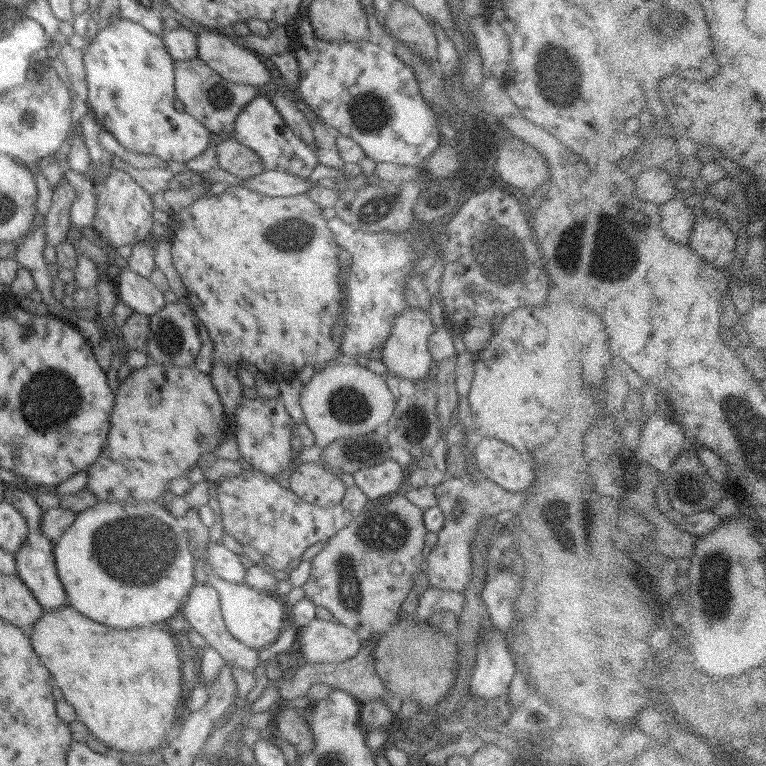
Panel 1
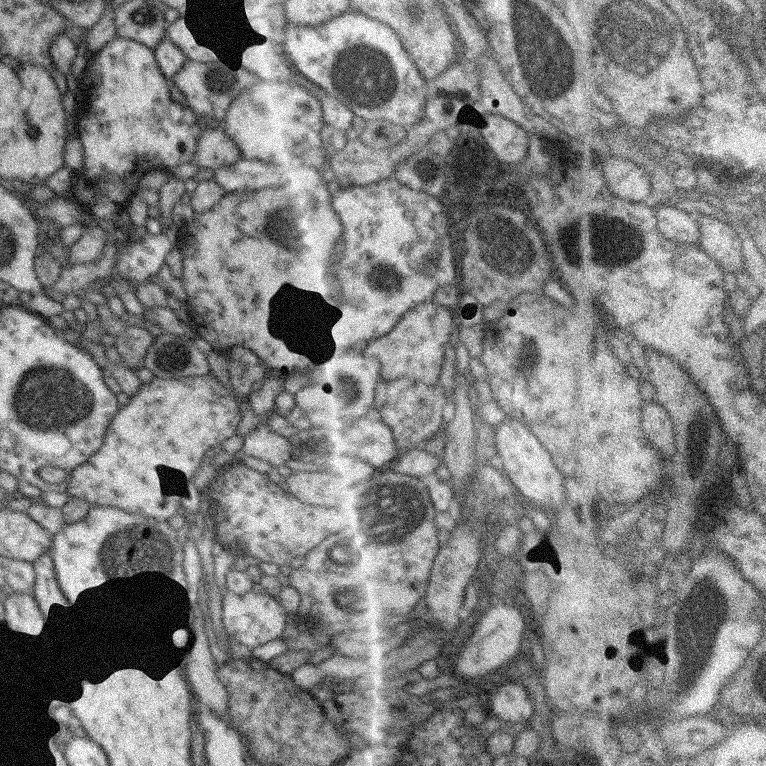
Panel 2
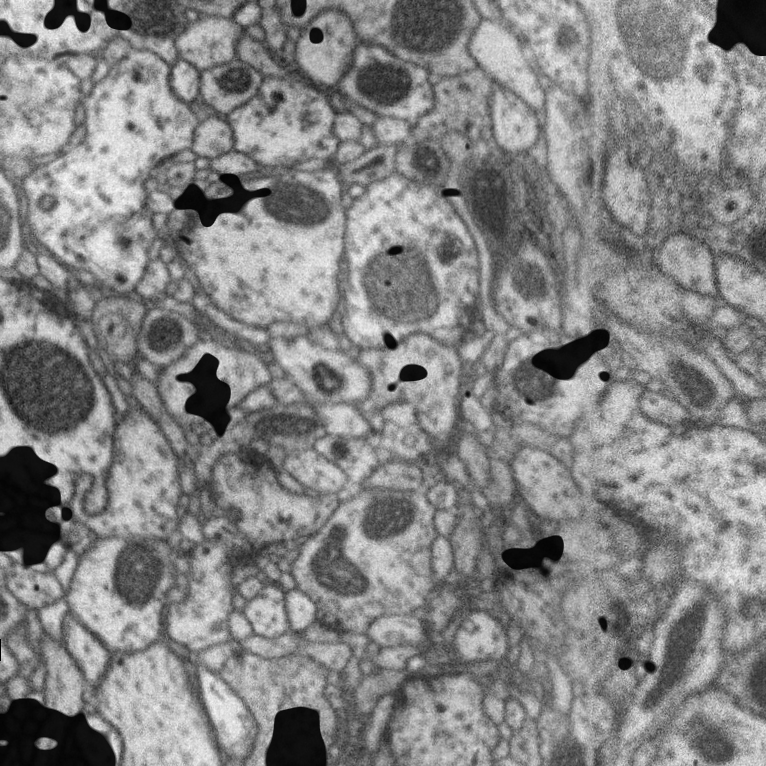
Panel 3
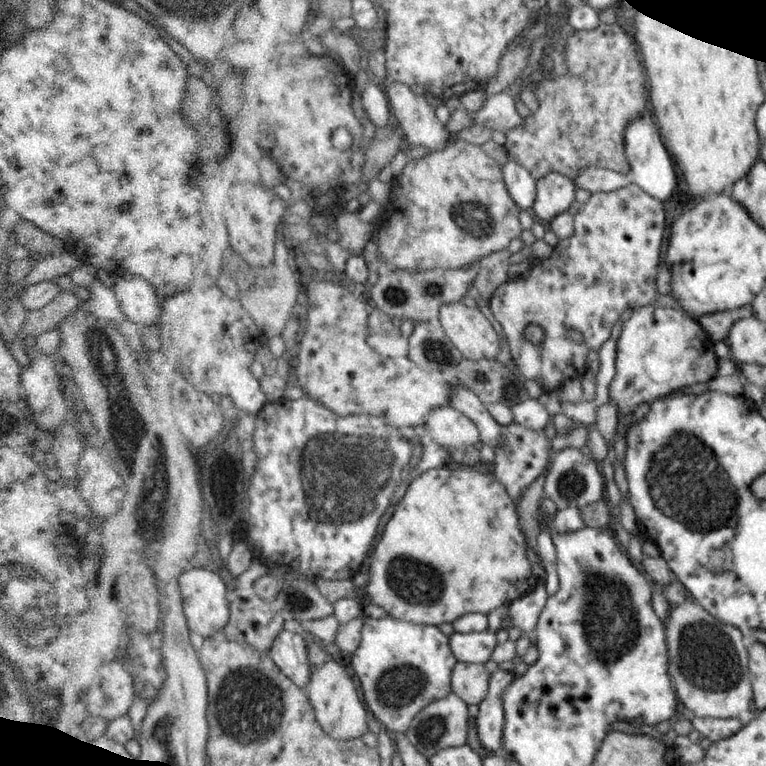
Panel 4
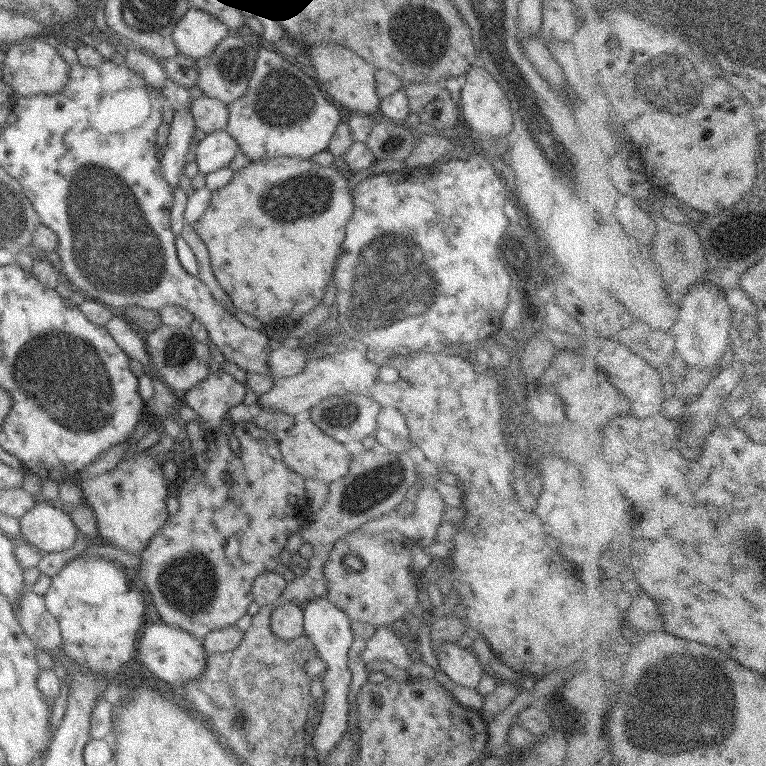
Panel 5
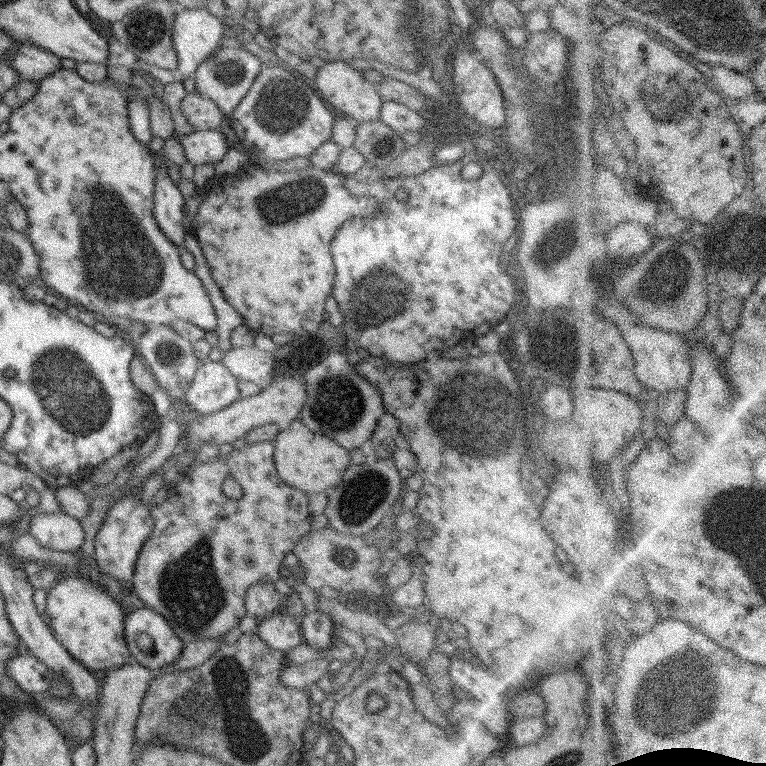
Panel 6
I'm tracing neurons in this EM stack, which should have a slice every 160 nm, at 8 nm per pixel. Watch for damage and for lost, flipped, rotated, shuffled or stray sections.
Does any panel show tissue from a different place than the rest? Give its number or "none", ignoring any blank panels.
none

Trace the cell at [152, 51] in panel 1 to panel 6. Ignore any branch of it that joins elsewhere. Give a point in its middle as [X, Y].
[87, 183]

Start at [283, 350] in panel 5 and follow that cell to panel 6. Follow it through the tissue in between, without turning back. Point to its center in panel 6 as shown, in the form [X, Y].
[254, 364]

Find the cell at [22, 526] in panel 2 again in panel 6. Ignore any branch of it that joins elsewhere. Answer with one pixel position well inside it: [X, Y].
[56, 532]

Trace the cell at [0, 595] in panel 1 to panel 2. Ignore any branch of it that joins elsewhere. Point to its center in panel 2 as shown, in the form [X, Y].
[27, 621]

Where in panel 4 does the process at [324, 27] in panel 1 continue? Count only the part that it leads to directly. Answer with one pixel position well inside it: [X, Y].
[340, 712]

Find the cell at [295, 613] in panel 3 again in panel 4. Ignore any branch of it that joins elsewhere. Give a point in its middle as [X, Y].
[521, 184]

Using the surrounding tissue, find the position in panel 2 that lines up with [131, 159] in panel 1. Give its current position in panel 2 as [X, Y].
[125, 181]

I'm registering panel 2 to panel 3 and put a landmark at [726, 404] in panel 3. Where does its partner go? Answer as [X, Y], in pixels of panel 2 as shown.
[715, 401]

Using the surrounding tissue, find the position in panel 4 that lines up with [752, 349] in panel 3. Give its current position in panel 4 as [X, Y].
[13, 317]

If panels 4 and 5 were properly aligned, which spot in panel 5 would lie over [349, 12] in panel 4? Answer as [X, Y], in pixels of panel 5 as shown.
[525, 728]

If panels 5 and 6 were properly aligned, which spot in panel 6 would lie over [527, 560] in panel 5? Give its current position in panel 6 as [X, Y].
[521, 567]

